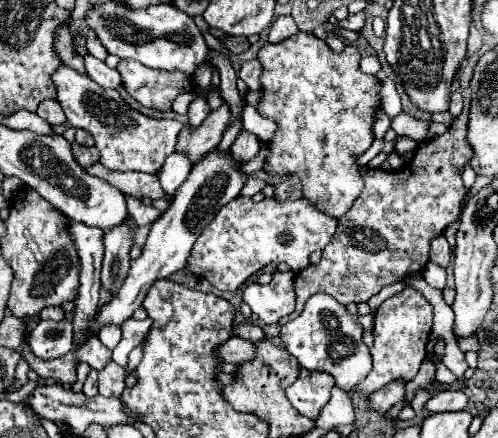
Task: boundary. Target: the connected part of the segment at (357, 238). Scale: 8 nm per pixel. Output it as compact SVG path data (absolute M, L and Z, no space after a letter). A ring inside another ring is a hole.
M464 98L463 103L463 112L453 120L451 128L441 136L419 142L411 162L407 162L407 166L403 166L401 170L385 172L381 168L377 168L377 170L367 168L367 166L361 168L361 176L365 180L365 188L363 188L361 196L355 200L353 208L345 216L339 218L337 232L335 232L333 240L325 246L321 262L317 266L307 266L301 272L297 272L297 276L295 276L296 308L289 316L279 320L281 326L299 316L305 302L313 294L325 292L325 294L333 296L337 302L341 302L343 306L347 306L351 302L355 302L355 304L369 302L369 298L375 296L383 286L399 282L405 276L417 274L429 262L429 242L435 236L439 236L451 222L455 222L459 218L461 200L465 198L465 192L467 192L463 188L461 172L463 172L465 164L471 160L473 150L467 142L470 100Z

